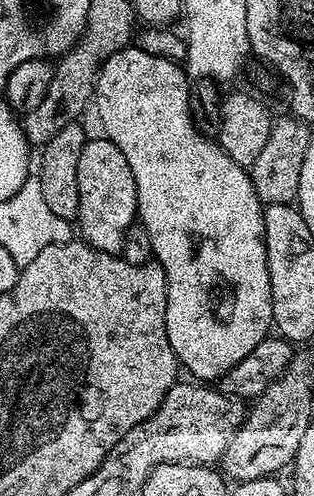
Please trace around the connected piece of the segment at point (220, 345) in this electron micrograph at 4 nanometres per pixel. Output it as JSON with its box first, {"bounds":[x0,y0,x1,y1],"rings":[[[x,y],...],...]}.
{"bounds":[97,48,273,383],"rings":[[[130,48],[120,49],[103,64],[103,72],[97,82],[97,105],[99,101],[99,121],[103,124],[102,132],[107,140],[112,141],[125,155],[129,163],[129,171],[133,171],[133,183],[137,183],[137,214],[138,224],[149,231],[151,255],[158,261],[167,276],[167,306],[165,307],[165,331],[169,335],[169,347],[173,347],[175,357],[180,366],[192,373],[194,380],[199,383],[218,382],[245,355],[257,347],[269,335],[273,322],[271,319],[271,277],[267,274],[267,248],[263,238],[263,211],[265,205],[259,200],[254,183],[251,181],[250,172],[233,159],[220,147],[218,140],[212,139],[208,134],[199,132],[198,127],[191,122],[191,108],[187,96],[191,90],[188,74],[182,64],[170,61],[164,57],[154,57],[148,53],[136,52],[136,57],[131,57]]]}

